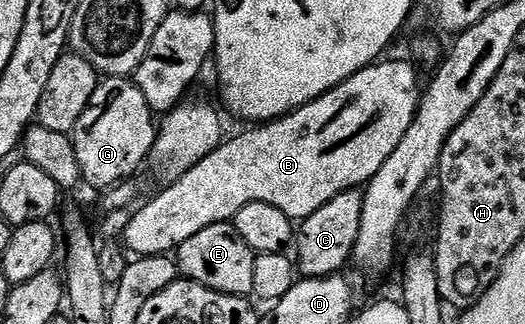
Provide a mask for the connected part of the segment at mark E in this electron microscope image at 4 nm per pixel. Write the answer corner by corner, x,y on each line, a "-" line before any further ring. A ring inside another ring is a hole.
225,223
214,227
205,227
198,235
190,235
186,243
175,250
176,264
180,272
189,281
202,283
219,293
234,295
245,299
252,297
254,291
254,259
256,254
238,235
235,224

